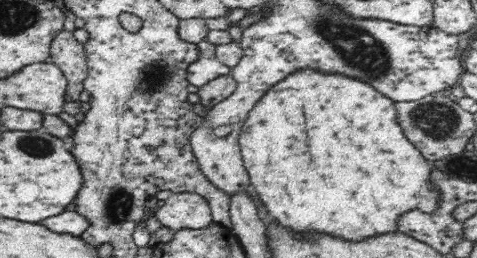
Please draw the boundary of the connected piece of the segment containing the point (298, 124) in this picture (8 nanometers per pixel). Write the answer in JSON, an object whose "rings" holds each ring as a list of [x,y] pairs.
{"rings":[[[313,70],[291,74],[253,107],[243,123],[238,144],[251,191],[257,192],[277,224],[297,234],[319,232],[361,242],[377,234],[395,232],[397,220],[405,212],[419,210],[431,216],[439,210],[441,191],[431,181],[433,164],[403,136],[393,102],[353,78],[325,76]]]}

